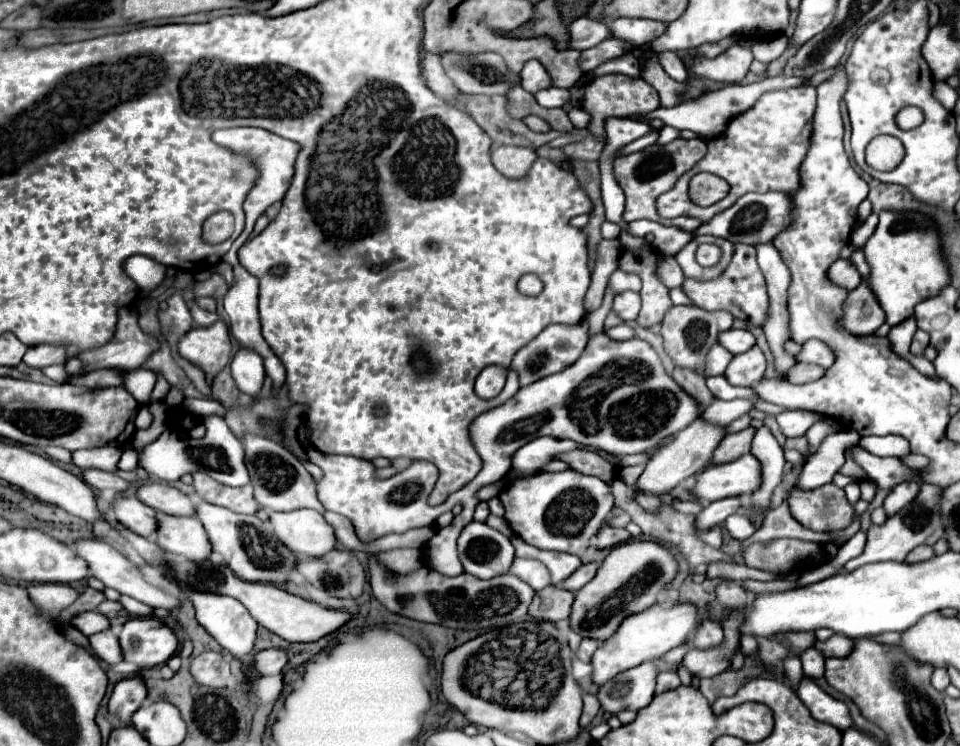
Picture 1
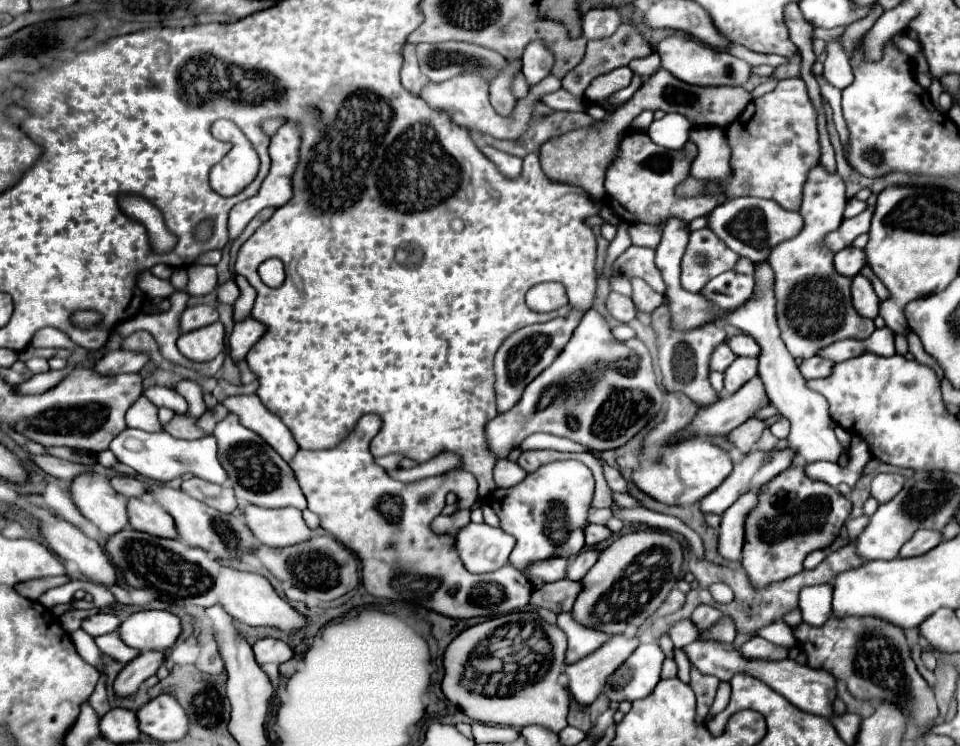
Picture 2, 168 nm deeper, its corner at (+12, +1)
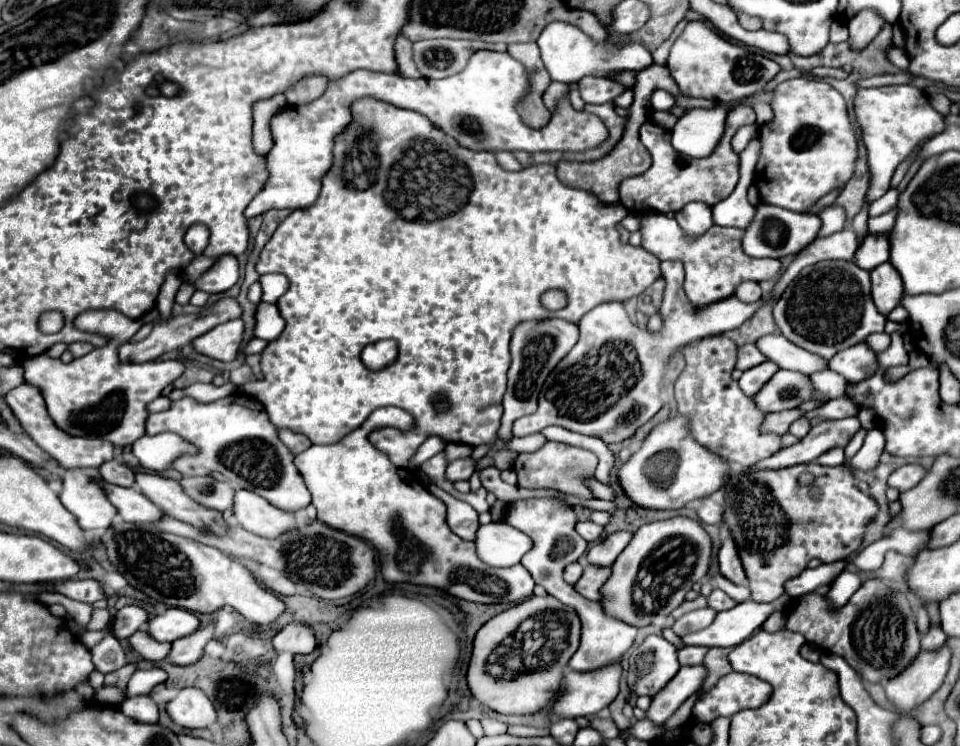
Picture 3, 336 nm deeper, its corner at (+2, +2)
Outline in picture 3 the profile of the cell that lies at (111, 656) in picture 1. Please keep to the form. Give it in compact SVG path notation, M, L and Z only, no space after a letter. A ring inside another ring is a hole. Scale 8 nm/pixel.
M138 630L134 632L130 638L128 638L128 644L130 648L144 660L154 660L154 662L160 662L166 658L166 652L170 650L170 644L162 644L162 642L156 642L156 640L150 640L150 636L146 636L144 630Z

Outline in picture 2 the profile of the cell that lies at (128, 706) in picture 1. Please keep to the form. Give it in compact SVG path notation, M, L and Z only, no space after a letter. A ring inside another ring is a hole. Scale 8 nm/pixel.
M148 651L148 653L140 653L132 663L128 663L116 683L114 683L114 691L120 695L120 697L128 697L132 693L138 691L138 687L148 679L152 677L158 667L166 661L166 651Z

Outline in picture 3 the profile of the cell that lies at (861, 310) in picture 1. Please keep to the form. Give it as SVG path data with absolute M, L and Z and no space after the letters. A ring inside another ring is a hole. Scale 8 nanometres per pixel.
M884 262L870 272L870 280L872 280L872 300L878 312L888 316L892 308L900 304L900 298L904 294L900 276L890 262Z

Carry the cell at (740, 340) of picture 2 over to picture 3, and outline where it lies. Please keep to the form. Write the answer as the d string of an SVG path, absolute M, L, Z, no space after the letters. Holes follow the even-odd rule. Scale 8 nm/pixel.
M780 332L762 336L756 346L764 356L768 356L768 360L776 362L780 368L798 370L802 374L812 374L826 368L826 360L798 348L796 344L790 344L790 340L786 340Z

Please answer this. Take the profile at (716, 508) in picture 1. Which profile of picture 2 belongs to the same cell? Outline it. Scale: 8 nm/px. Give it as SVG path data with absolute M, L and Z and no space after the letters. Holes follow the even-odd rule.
M772 449L772 451L750 451L740 463L734 465L732 473L722 481L722 485L718 485L712 493L708 493L702 501L700 507L704 513L724 513L724 509L728 509L736 497L740 497L740 493L746 493L748 489L758 489L762 485L766 485L772 477L776 477L780 471L788 469L792 465L796 457L794 449Z

